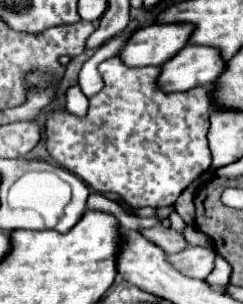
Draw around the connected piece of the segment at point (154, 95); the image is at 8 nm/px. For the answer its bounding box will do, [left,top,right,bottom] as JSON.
[45,58,211,208]

